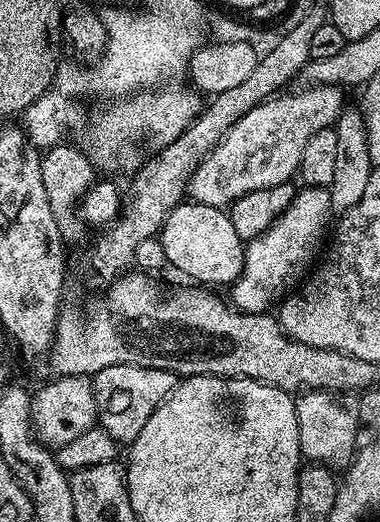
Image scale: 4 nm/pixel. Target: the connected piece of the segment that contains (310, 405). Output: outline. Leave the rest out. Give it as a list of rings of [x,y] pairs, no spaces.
[[[306,390],[296,399],[299,420],[299,444],[310,463],[330,468],[344,467],[358,449],[357,432],[361,429],[359,401],[352,393],[332,390]]]

